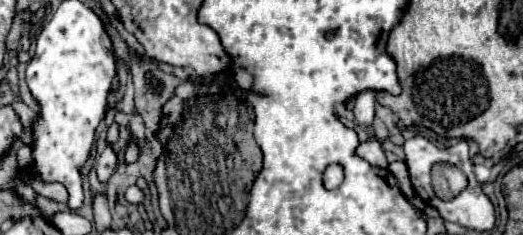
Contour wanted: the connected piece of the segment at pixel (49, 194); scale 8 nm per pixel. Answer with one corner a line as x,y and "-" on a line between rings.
31,174
31,186
33,186
33,190
35,190
39,196
45,196
45,198
59,203
68,202
68,192
66,188
58,182
39,182
39,180
35,178
35,174

